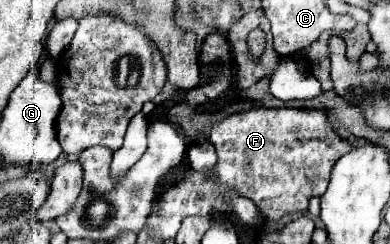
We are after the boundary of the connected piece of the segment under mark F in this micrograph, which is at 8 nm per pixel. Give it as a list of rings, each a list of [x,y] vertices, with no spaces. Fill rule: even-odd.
[[[254,108],[226,116],[214,124],[210,142],[218,154],[218,184],[232,186],[254,200],[266,220],[306,210],[312,196],[326,192],[330,170],[350,146],[332,130],[330,120],[318,110],[300,108]]]

